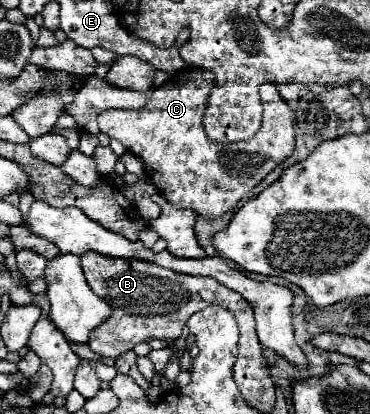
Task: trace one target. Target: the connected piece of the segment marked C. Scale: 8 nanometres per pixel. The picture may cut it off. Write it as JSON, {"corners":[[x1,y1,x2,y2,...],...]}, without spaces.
{"corners":[[187,66,155,88,143,108,109,108,99,116,99,130,119,140,127,152,143,162,145,174,167,202,175,208,191,208,201,216,221,216,233,210,255,184,291,156,295,146,293,112,277,92,277,86,269,82,261,84,263,126,257,136,241,144,213,144,201,130,201,112,214,85,213,72]]}

